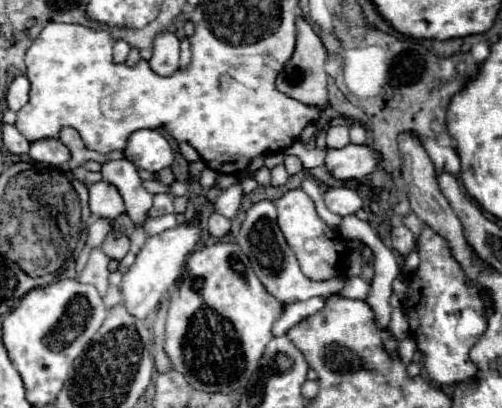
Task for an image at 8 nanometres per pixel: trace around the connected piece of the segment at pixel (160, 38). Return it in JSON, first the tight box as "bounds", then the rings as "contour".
{"bounds":[150,31,180,75],"contour":[[[160,31],[154,39],[154,55],[150,67],[156,73],[170,75],[180,65],[180,41],[172,31]]]}

